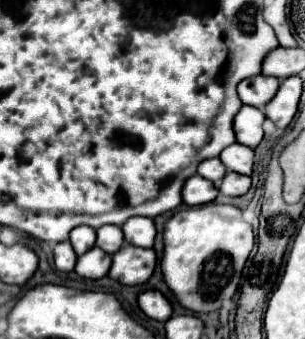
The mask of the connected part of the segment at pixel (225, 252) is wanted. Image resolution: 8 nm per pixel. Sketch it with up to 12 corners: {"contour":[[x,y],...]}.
{"contour":[[233,205],[165,223],[163,279],[185,309],[235,295],[255,245]]}

